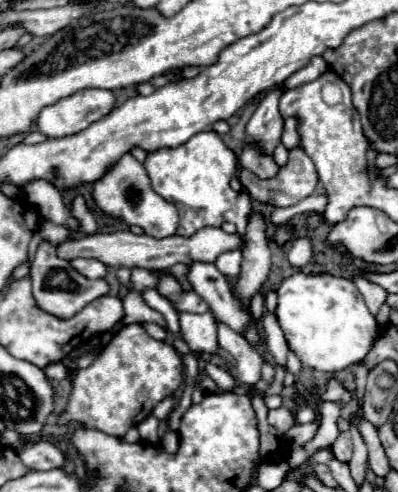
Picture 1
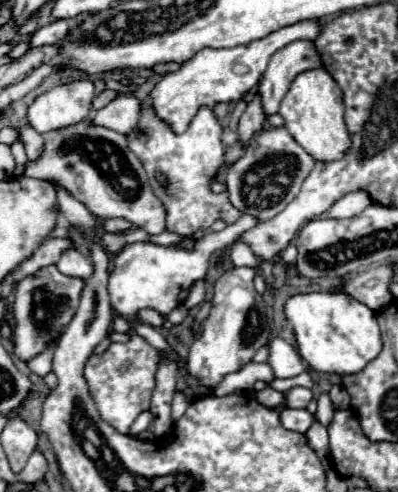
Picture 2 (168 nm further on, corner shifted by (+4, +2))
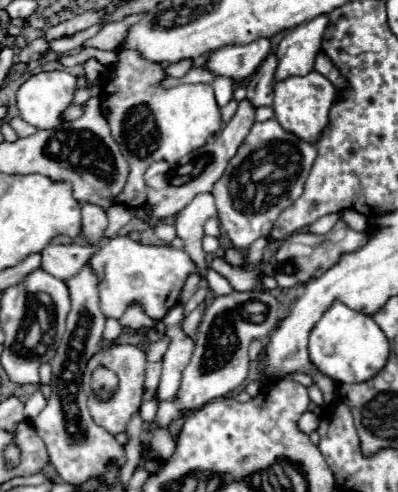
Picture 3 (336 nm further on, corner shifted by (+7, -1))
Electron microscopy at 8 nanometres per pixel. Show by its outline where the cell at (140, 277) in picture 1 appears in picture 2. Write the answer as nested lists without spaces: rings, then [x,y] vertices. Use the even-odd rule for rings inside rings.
[[[242,215],[236,223],[226,225],[218,233],[208,231],[200,241],[194,243],[192,249],[188,249],[184,245],[162,247],[162,245],[152,245],[152,243],[128,243],[128,245],[124,245],[122,251],[114,257],[114,271],[110,273],[110,283],[108,283],[112,309],[118,315],[128,317],[128,319],[134,319],[134,315],[144,307],[154,309],[166,317],[174,307],[184,303],[190,287],[198,279],[206,277],[210,257],[214,253],[228,249],[242,233],[250,231],[256,223],[258,223],[256,217]]]

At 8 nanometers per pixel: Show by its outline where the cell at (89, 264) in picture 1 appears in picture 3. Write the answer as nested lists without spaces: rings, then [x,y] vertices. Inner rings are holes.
[[[49,244],[41,252],[43,256],[41,268],[59,280],[69,280],[89,262],[89,258],[97,250],[99,250],[97,246],[77,246],[77,244],[53,246]]]

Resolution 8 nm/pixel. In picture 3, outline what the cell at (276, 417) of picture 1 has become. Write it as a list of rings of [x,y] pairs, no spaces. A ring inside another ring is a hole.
[[[303,412],[301,418],[299,418],[299,422],[297,422],[297,426],[299,426],[301,432],[311,434],[313,430],[317,430],[317,426],[319,426],[319,418],[317,418],[313,412]]]

